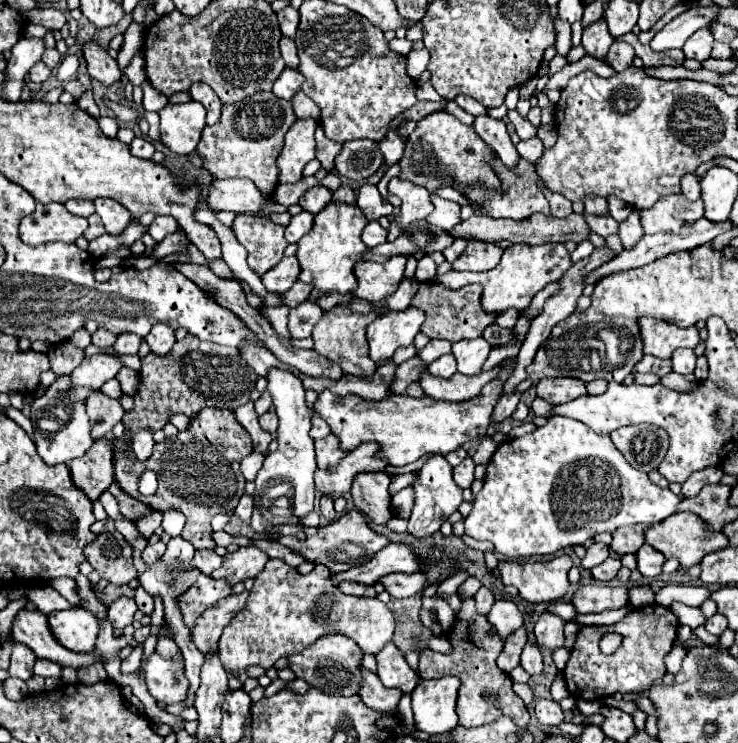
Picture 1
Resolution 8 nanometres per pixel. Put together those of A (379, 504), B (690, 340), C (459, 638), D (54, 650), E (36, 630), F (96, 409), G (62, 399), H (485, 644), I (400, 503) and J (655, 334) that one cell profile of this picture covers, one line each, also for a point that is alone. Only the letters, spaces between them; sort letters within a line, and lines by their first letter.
A
B J
C H
D E
F
G
I

